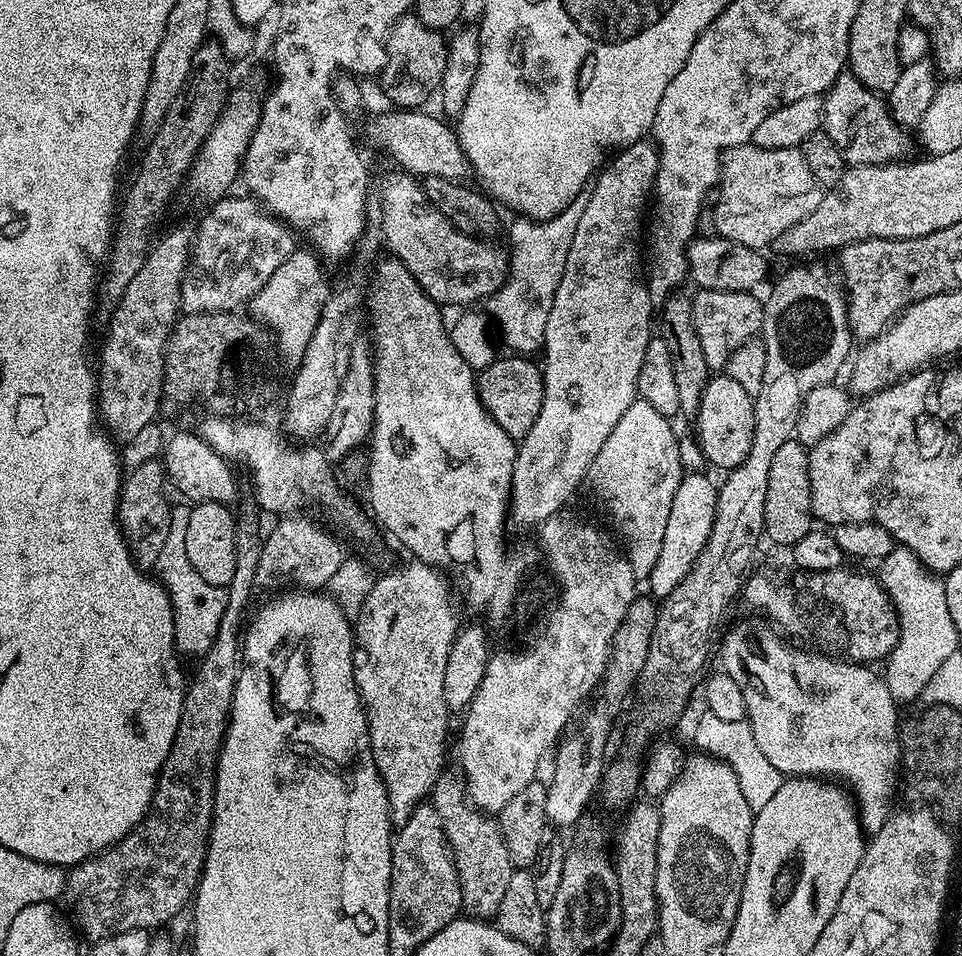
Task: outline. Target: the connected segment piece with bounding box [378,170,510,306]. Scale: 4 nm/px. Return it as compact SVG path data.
M403 170L395 171L385 178L384 185L378 193L380 209L384 215L382 240L386 248L392 251L389 253L400 260L402 266L410 270L410 274L414 274L414 282L418 282L418 286L422 286L425 294L436 304L447 306L472 304L475 300L487 301L488 297L495 294L508 279L509 253L503 247L500 249L498 245L492 244L496 242L491 239L471 236L455 228L451 220L438 211L438 206L434 206L430 198L426 198L423 183L417 177Z

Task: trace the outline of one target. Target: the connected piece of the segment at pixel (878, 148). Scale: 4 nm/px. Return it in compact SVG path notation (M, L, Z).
M850 70L841 72L831 88L823 93L822 131L844 153L849 165L886 164L907 157L909 133L897 124L888 110L887 99L858 82Z

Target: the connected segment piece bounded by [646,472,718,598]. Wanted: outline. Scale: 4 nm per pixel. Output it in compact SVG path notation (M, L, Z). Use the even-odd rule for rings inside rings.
M704 472L687 473L678 482L674 503L670 505L670 518L666 521L666 534L662 538L662 551L658 553L658 562L654 562L654 570L650 570L646 581L653 597L670 595L686 574L690 574L694 562L698 562L698 554L702 554L706 538L710 538L710 526L714 526L717 491L717 485L712 485L711 478Z

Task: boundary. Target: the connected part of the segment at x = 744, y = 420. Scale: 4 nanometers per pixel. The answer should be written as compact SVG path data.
M716 374L708 380L702 390L700 405L694 417L696 423L695 439L700 443L700 449L705 461L716 468L731 470L739 466L750 454L750 446L754 442L754 397L746 394L734 378L727 374Z

